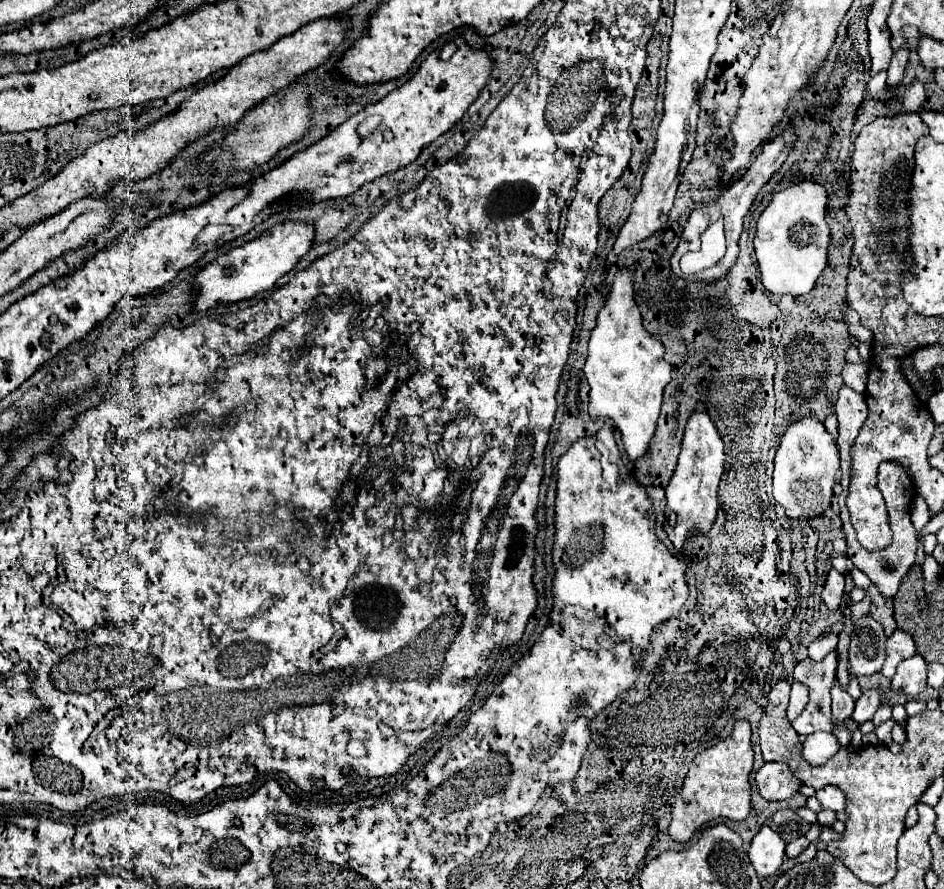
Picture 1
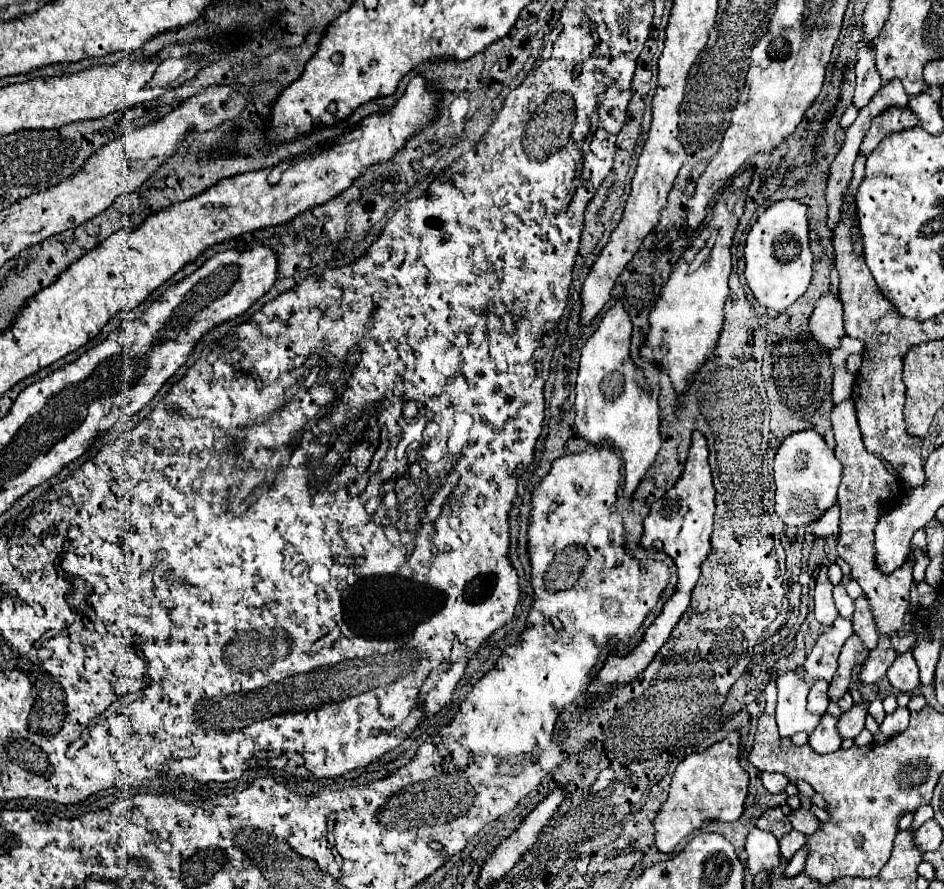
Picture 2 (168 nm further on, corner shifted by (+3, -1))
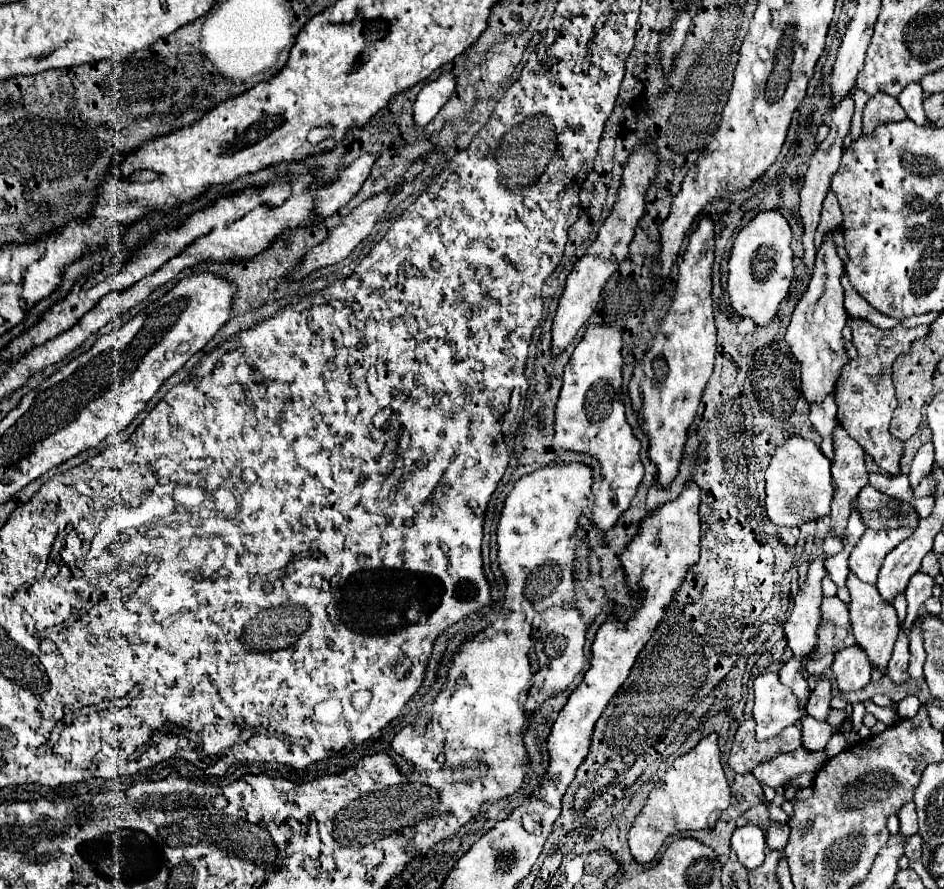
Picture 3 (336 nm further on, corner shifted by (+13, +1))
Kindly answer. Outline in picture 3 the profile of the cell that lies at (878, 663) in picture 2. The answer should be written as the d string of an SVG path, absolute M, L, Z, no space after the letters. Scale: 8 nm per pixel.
M858 645L842 649L836 653L836 659L832 663L834 679L838 683L838 689L848 693L848 691L858 691L870 681L872 665L866 659L866 653L858 649Z

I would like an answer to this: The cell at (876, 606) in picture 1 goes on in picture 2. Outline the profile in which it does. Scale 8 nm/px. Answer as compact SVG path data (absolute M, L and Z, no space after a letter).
M858 597L854 603L856 603L856 611L852 615L852 629L860 637L864 647L868 647L872 651L872 647L876 647L880 635L876 635L876 623L872 623L872 615L868 611L868 601L864 597Z

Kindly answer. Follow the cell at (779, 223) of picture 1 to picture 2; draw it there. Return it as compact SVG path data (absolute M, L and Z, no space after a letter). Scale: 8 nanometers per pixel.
M782 199L770 205L758 217L758 221L754 223L754 227L746 237L744 259L746 259L744 269L746 283L754 299L762 307L782 313L800 295L804 295L812 279L812 251L808 241L806 205L794 199Z

